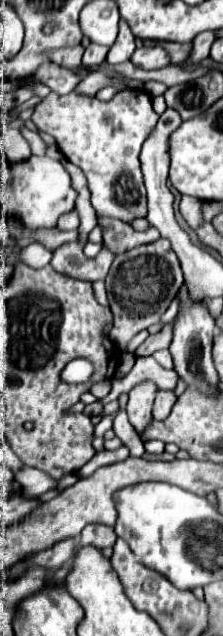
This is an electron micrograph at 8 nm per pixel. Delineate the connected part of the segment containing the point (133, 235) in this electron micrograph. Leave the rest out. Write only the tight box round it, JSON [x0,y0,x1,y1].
[102,219,160,255]

